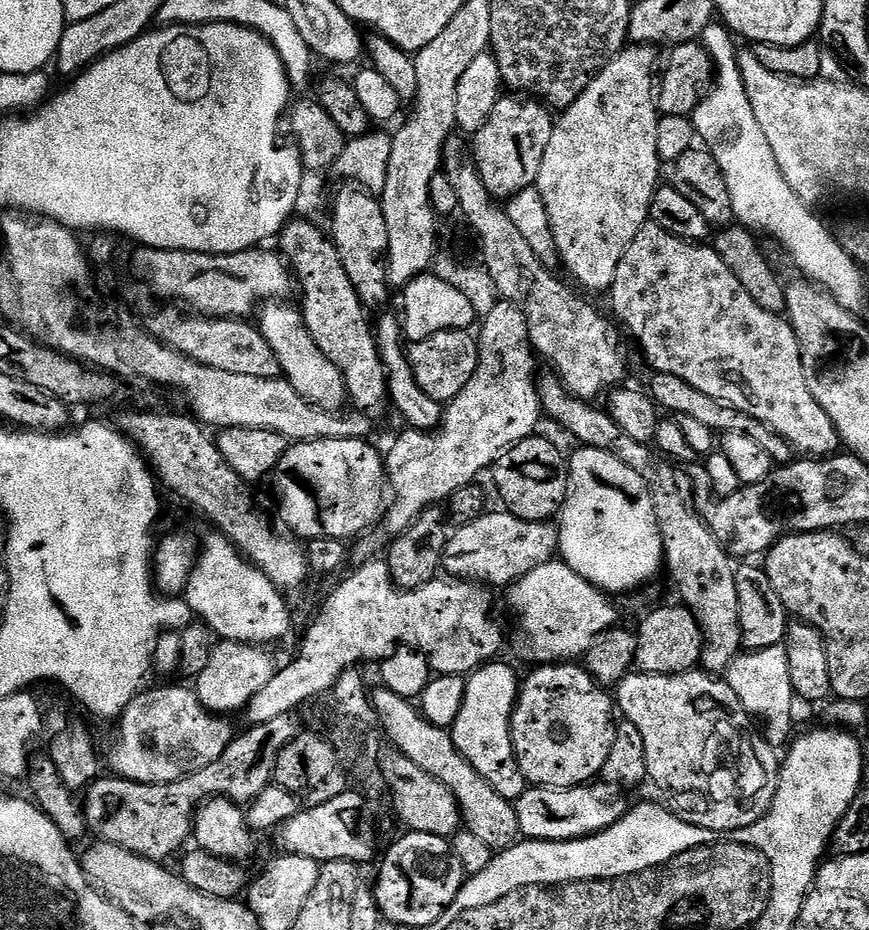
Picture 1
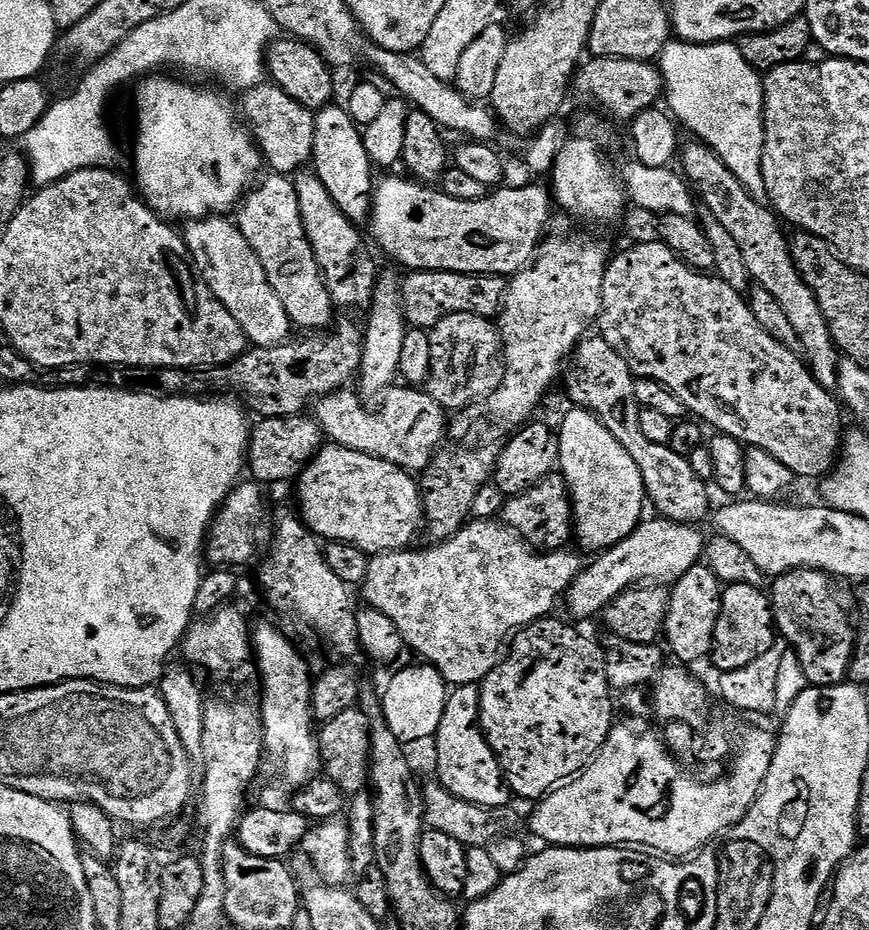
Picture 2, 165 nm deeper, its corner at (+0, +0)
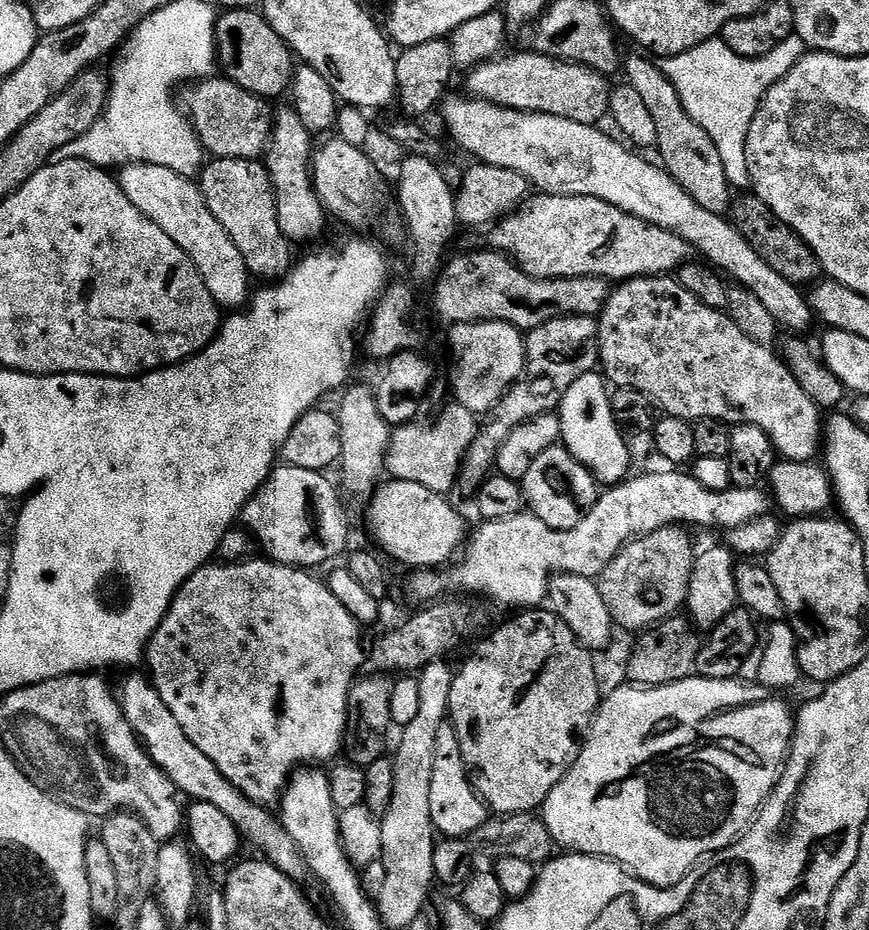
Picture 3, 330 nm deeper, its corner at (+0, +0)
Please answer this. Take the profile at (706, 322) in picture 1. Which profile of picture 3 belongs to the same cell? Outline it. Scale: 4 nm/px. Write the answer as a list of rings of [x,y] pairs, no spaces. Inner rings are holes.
[[[667,275],[639,276],[633,280],[623,281],[619,286],[611,289],[606,306],[598,317],[598,323],[600,326],[600,358],[598,364],[609,385],[616,388],[638,390],[649,396],[653,405],[661,413],[676,416],[680,420],[695,422],[702,418],[714,418],[729,426],[737,424],[758,426],[758,430],[762,430],[766,434],[766,438],[770,438],[770,442],[776,448],[777,457],[785,460],[812,462],[817,459],[822,448],[821,408],[814,402],[810,402],[810,398],[802,391],[802,386],[798,386],[798,382],[794,382],[794,374],[790,374],[790,370],[784,365],[783,359],[772,348],[766,348],[758,342],[754,342],[754,338],[746,338],[746,334],[742,334],[742,330],[738,330],[738,326],[734,326],[734,322],[729,318],[727,311],[706,306],[701,300],[694,298],[694,294],[690,294],[690,290],[683,288],[679,279]]]

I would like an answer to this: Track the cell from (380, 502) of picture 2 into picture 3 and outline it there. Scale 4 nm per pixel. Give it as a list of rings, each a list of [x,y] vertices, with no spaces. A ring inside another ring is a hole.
[[[389,479],[367,501],[368,528],[381,550],[405,564],[408,570],[439,569],[461,551],[466,540],[464,520],[448,499],[447,495],[418,486],[418,482]]]

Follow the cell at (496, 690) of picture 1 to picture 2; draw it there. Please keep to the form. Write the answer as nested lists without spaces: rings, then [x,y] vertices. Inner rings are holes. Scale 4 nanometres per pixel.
[[[461,684],[449,691],[445,713],[434,737],[434,744],[436,744],[436,772],[440,775],[437,776],[438,783],[446,790],[450,790],[450,794],[454,794],[466,802],[474,802],[483,808],[509,807],[510,789],[504,780],[504,771],[501,770],[494,750],[480,729],[480,689],[477,685]]]

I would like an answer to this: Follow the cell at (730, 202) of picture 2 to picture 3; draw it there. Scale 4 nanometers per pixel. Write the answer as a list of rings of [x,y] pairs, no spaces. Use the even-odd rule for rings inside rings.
[[[647,55],[632,56],[623,61],[622,72],[626,83],[638,93],[646,110],[650,110],[650,118],[656,131],[655,151],[660,151],[659,163],[665,172],[670,173],[676,181],[702,206],[702,210],[710,210],[710,214],[724,216],[730,208],[730,185],[726,178],[726,170],[722,166],[722,158],[718,155],[718,146],[710,139],[710,134],[686,114],[686,106],[678,98],[678,90],[662,74],[659,63]]]

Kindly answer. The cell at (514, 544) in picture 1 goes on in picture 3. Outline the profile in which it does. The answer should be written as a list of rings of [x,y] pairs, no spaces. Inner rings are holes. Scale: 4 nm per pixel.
[[[563,446],[542,450],[542,454],[534,458],[534,466],[530,466],[522,487],[527,511],[542,518],[542,522],[554,530],[570,530],[578,526],[578,522],[582,522],[582,518],[596,504],[598,495],[598,481],[592,471]]]

